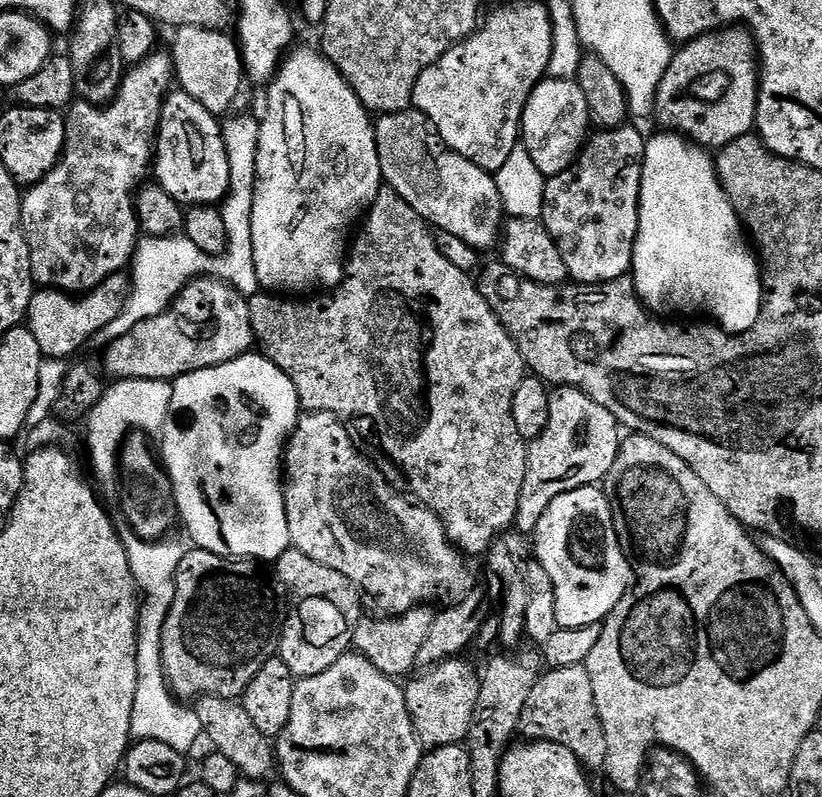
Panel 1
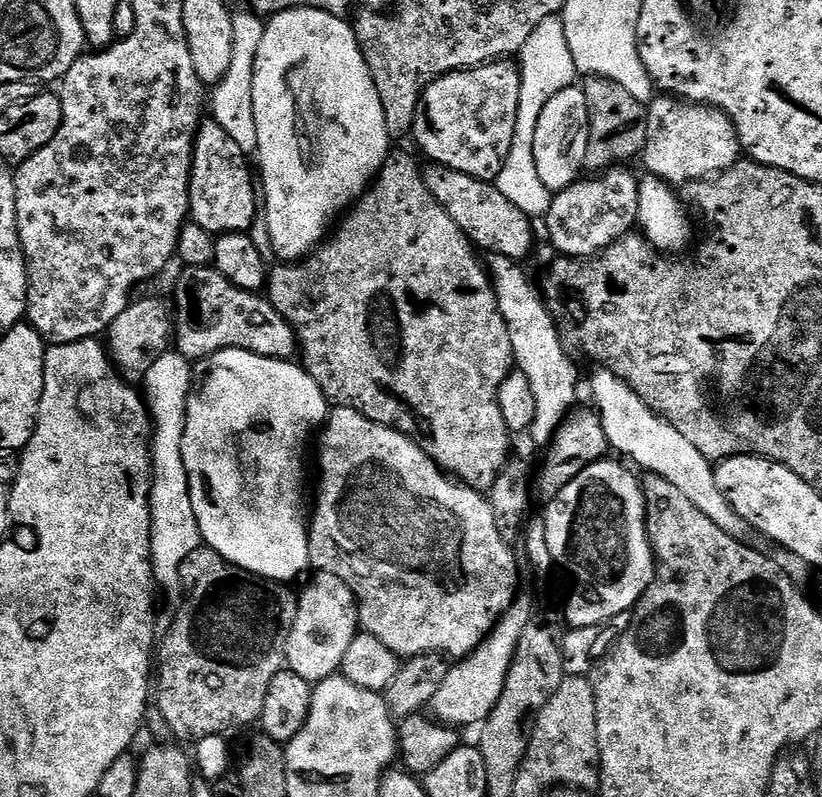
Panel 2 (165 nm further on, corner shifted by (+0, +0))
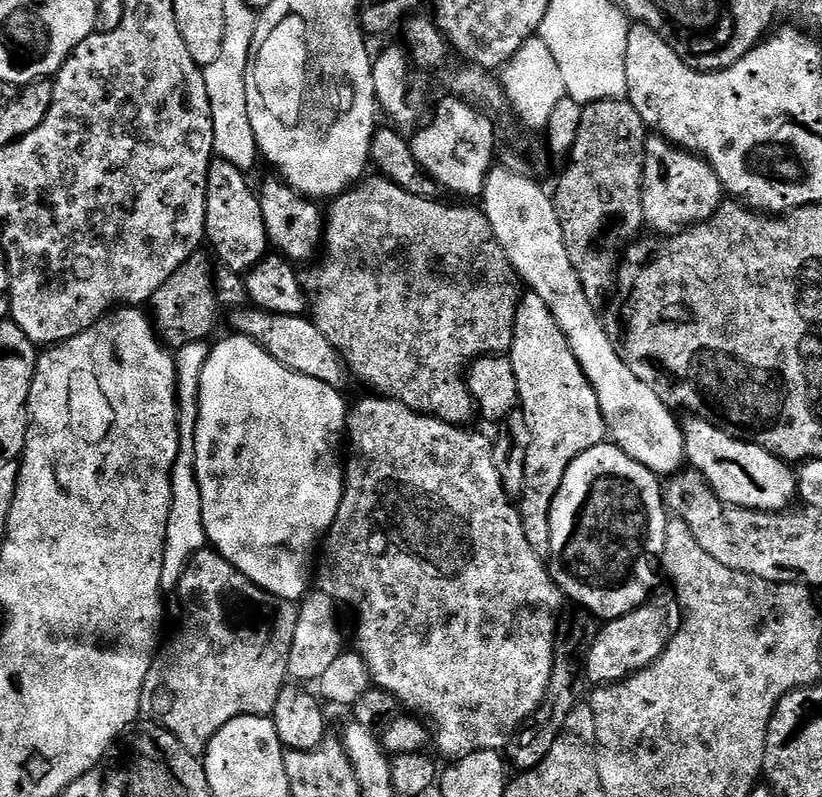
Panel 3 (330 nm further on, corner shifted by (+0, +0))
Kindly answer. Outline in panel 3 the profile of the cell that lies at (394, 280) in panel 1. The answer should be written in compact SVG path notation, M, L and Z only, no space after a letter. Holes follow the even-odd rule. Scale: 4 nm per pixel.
M379 174L365 175L359 184L352 185L348 191L329 203L332 205L326 208L322 255L309 267L313 268L308 273L305 271L301 275L300 281L308 299L312 323L318 326L318 330L322 330L322 334L326 334L330 346L334 346L334 350L344 362L345 369L351 375L353 372L366 387L373 388L377 397L397 400L413 412L420 412L424 416L437 416L447 424L468 426L473 423L471 420L472 416L474 417L474 405L468 389L466 369L472 361L482 356L504 354L511 349L516 311L522 295L522 281L512 268L506 250L502 250L490 222L479 207L455 208L452 204L439 204L438 201L436 198L427 200L418 194L410 194L402 190L402 186Z

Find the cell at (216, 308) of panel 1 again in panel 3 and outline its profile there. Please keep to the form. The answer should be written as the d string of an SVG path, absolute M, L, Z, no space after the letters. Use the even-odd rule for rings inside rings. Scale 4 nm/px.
M245 306L235 313L232 324L237 333L247 336L255 344L261 344L263 348L273 356L282 366L286 366L291 372L302 374L306 378L318 378L318 382L326 382L330 386L343 389L346 369L340 355L330 346L326 334L318 330L311 319L304 316L283 316L273 312L264 312L255 306Z

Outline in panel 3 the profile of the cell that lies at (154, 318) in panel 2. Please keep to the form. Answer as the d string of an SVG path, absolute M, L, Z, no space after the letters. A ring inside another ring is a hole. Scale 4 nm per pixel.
M201 250L194 253L186 262L182 262L182 266L178 266L178 270L174 270L174 274L170 274L167 282L158 286L158 290L152 296L152 327L169 349L179 350L191 344L205 343L209 339L207 336L215 330L222 314L222 307L216 300L213 275L213 257L207 251Z

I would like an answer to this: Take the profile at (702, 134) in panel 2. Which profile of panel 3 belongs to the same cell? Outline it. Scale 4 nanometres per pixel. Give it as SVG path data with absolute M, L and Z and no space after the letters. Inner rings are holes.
M649 135L644 147L644 222L649 229L652 227L656 231L653 233L675 234L709 220L719 210L725 196L718 174L714 174L714 170L704 159L695 152L686 152L668 143L663 136Z

